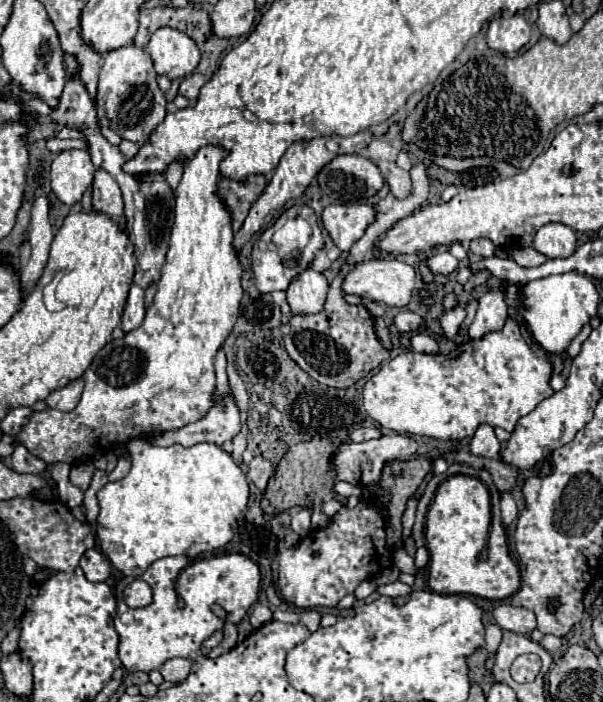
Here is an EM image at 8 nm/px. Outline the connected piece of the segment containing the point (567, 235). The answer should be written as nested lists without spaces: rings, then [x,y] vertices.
[[[546,224],[536,232],[532,246],[548,258],[568,258],[576,250],[576,232],[566,224]]]

